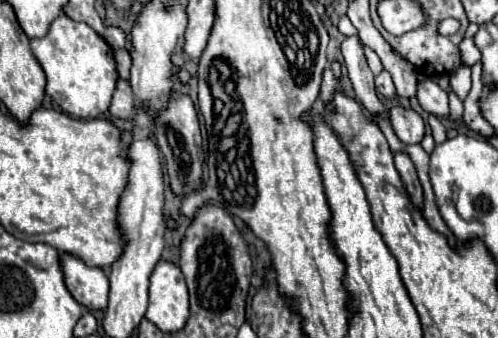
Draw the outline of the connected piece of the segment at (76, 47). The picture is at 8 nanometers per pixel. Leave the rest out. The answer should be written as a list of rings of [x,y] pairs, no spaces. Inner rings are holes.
[[[59,16],[45,38],[31,40],[31,50],[47,76],[45,92],[63,112],[75,118],[99,118],[107,112],[117,84],[115,58],[111,46],[91,26]]]

